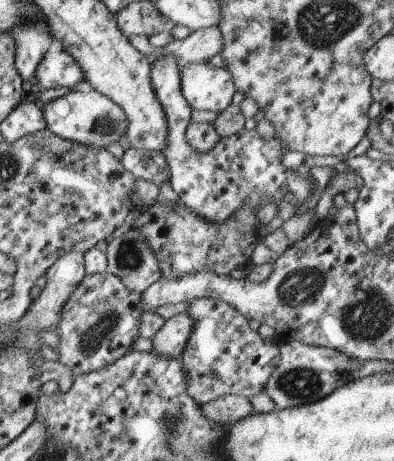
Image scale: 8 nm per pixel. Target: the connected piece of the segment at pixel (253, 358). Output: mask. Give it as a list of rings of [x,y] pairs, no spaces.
[[[201,297],[185,312],[193,322],[180,358],[187,396],[202,405],[220,396],[235,395],[249,399],[263,392],[265,382],[279,362],[278,343],[264,341],[247,326],[248,320],[226,302]]]

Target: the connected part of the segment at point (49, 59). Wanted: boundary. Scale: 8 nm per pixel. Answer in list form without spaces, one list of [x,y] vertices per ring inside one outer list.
[[[53,45],[35,68],[34,80],[40,90],[55,88],[73,88],[77,82],[84,80],[82,70],[75,59],[63,47]]]

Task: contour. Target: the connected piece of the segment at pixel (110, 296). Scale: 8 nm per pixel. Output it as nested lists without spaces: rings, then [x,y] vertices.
[[[111,273],[85,274],[83,280],[77,284],[75,290],[71,291],[71,296],[67,302],[61,306],[59,313],[59,322],[56,328],[57,348],[54,353],[57,354],[57,363],[63,364],[69,368],[71,376],[77,378],[81,374],[89,374],[93,370],[101,370],[103,366],[109,366],[121,358],[131,348],[133,340],[138,336],[139,316],[145,310],[141,304],[141,295],[138,292],[127,290],[120,278]]]

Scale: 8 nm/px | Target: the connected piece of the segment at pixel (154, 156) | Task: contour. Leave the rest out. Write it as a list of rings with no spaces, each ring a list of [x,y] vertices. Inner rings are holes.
[[[127,148],[123,151],[121,159],[122,168],[130,172],[134,178],[149,180],[160,187],[169,178],[169,169],[159,150],[141,150]]]

